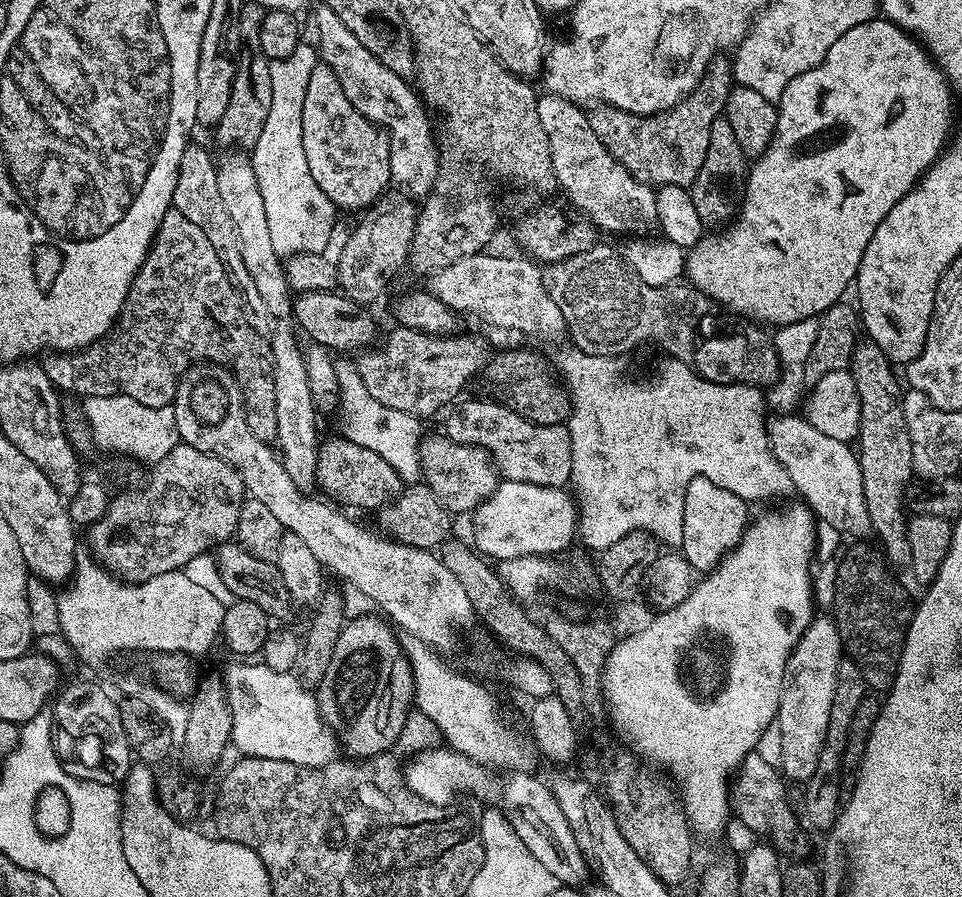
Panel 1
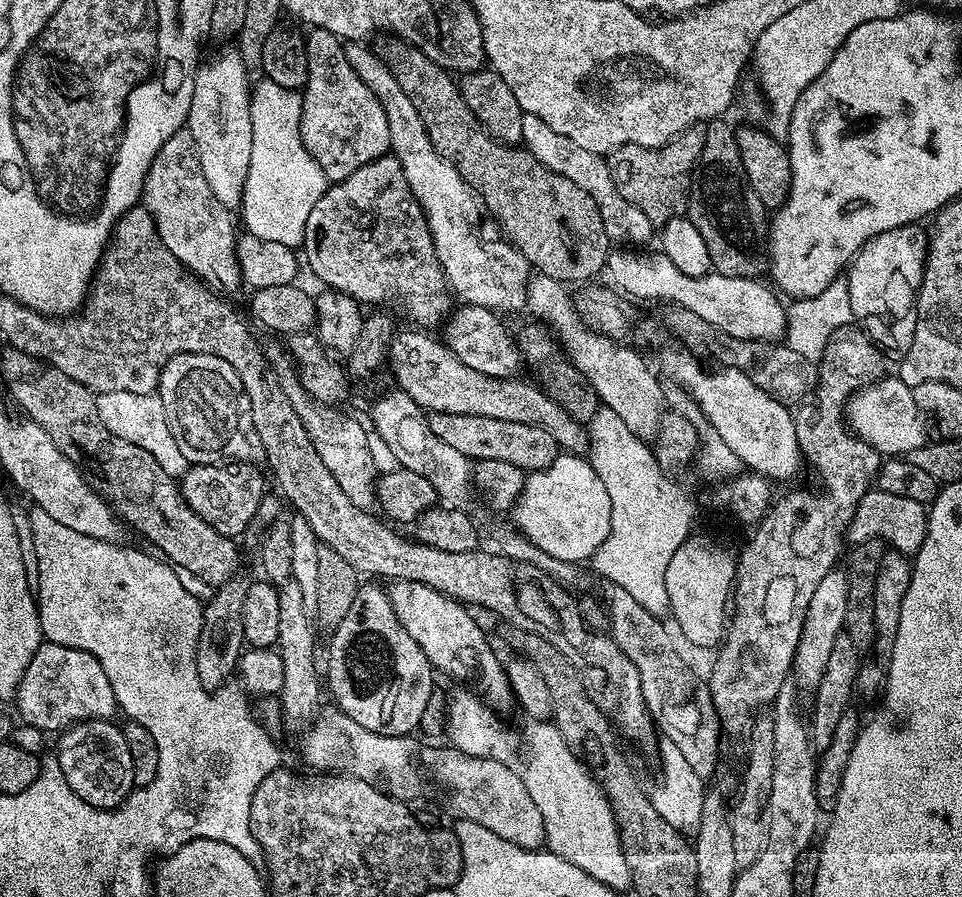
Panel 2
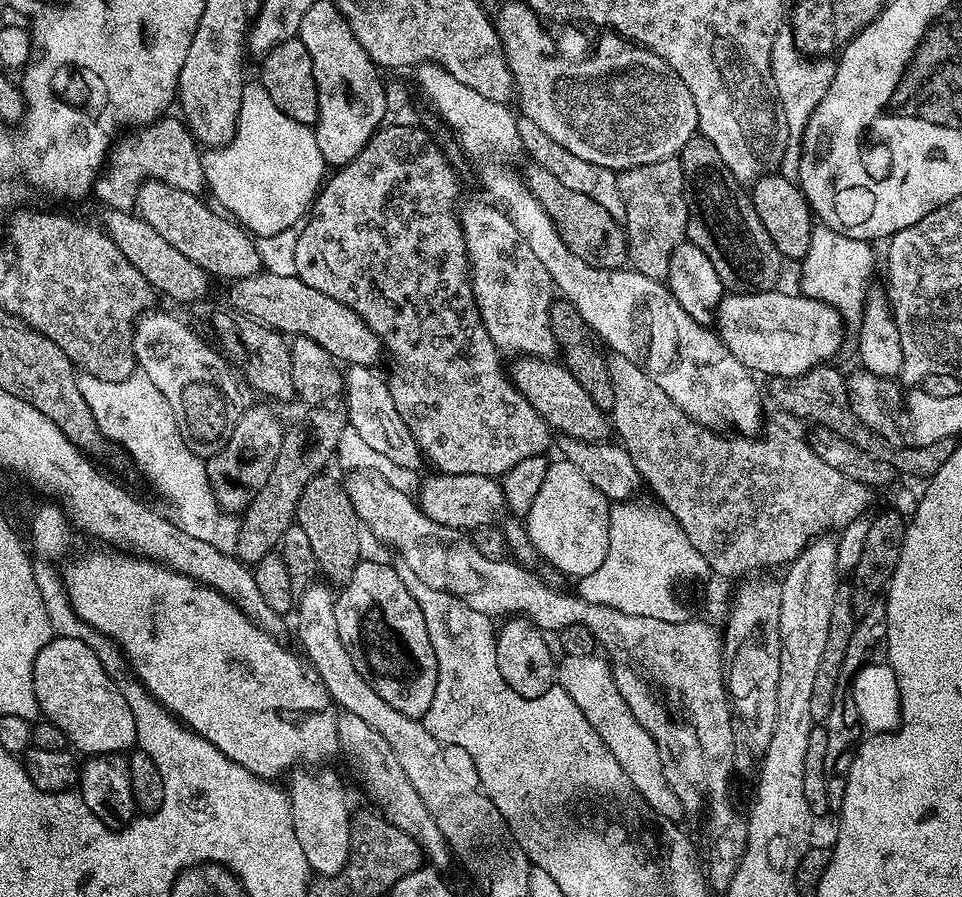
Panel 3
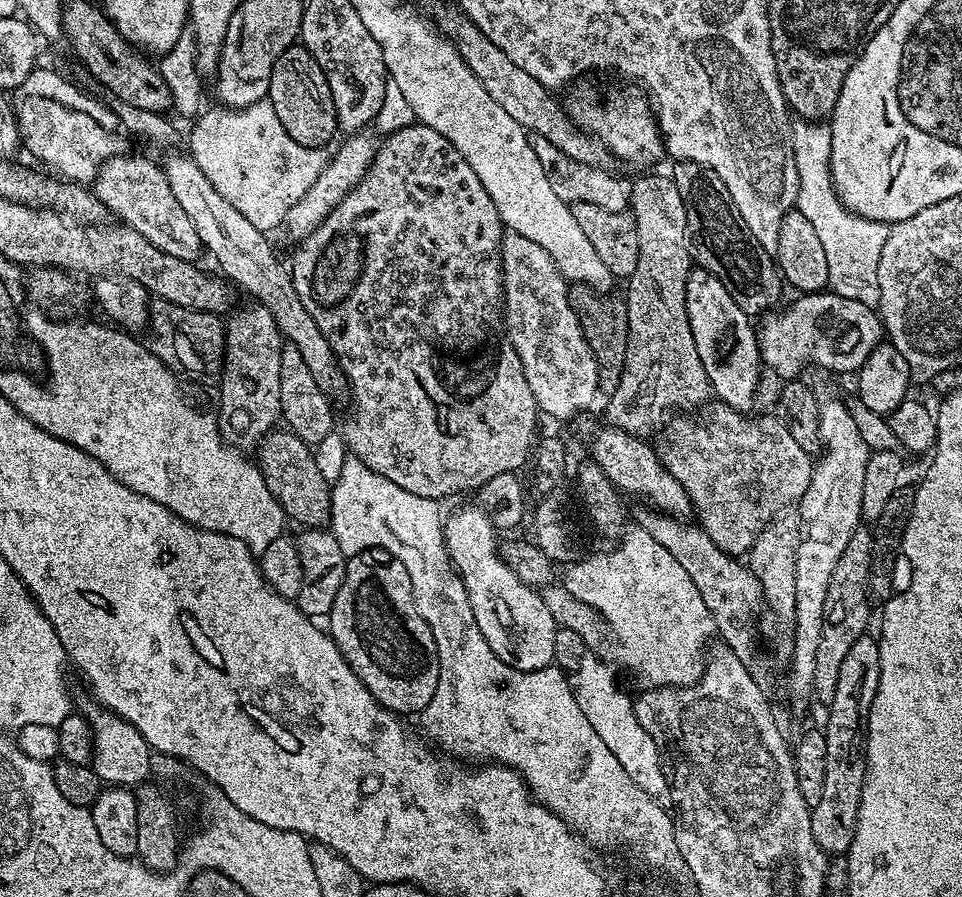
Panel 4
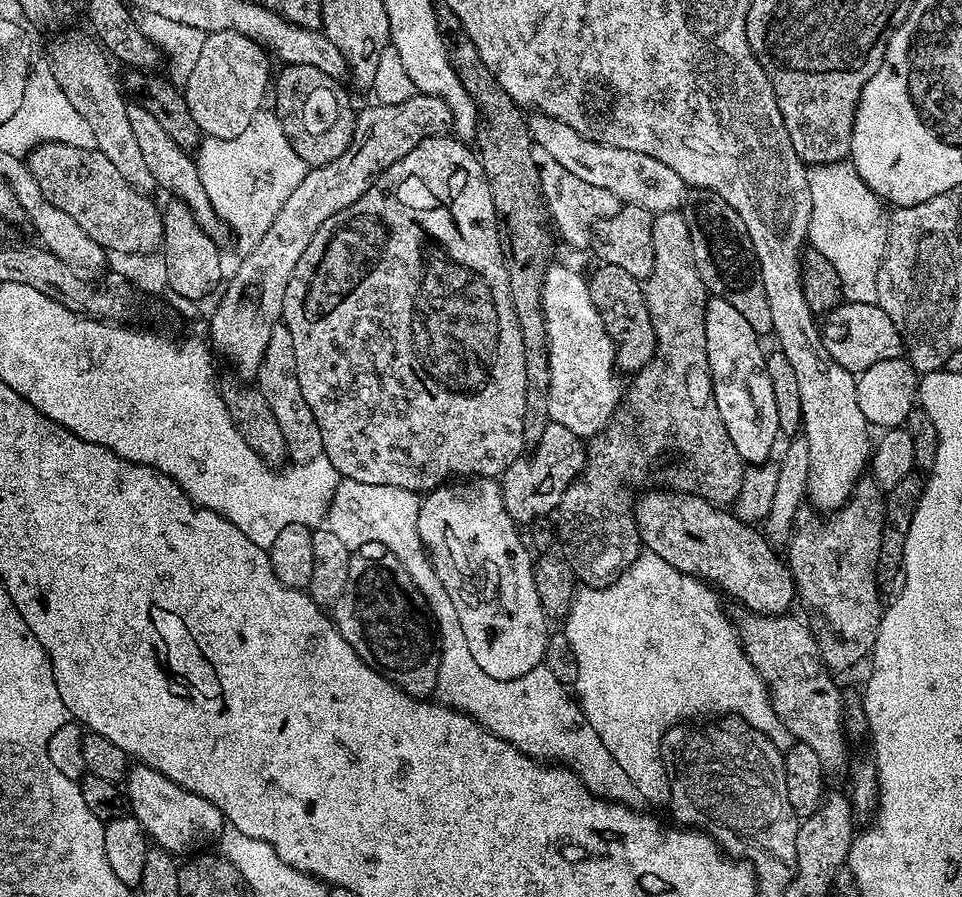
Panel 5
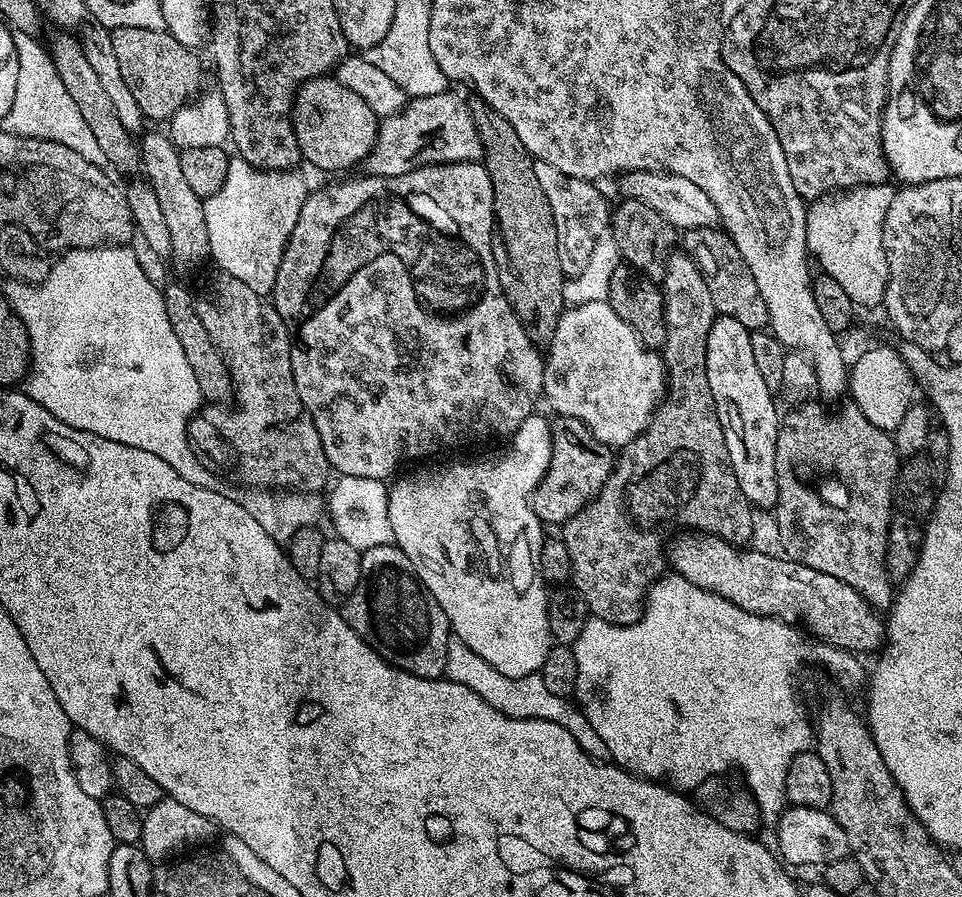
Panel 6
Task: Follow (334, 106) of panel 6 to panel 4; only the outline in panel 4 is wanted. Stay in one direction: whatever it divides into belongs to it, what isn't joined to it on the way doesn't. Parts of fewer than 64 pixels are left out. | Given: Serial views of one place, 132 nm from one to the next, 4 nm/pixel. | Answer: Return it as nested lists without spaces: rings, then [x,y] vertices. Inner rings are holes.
[[[291,44],[280,55],[278,62],[274,62],[266,99],[274,106],[274,114],[278,114],[278,122],[282,122],[286,134],[290,134],[298,146],[324,148],[338,136],[334,98],[330,94],[326,74],[303,44]]]

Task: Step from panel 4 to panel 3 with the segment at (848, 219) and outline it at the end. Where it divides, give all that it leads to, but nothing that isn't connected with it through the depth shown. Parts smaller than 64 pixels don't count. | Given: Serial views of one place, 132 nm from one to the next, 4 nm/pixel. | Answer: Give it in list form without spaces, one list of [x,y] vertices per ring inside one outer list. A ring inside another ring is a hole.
[[[781,30],[777,32],[776,37],[774,38],[774,46],[772,47],[772,53],[770,54],[770,62],[772,63],[772,73],[774,74],[774,86],[778,86],[778,94],[780,95],[780,101],[782,102],[782,114],[786,114],[786,126],[788,127],[786,154],[782,158],[779,171],[788,180],[796,180],[800,174],[800,155],[802,154],[802,146],[800,143],[804,141],[806,122],[810,122],[810,114],[814,114],[818,102],[822,102],[822,98],[826,98],[826,90],[830,90],[830,82],[834,82],[836,60],[832,58],[809,58],[797,48],[796,40],[792,36],[791,31]],[[817,223],[812,230],[810,238],[810,250],[804,255],[800,268],[799,291],[805,296],[814,298],[818,302],[826,302],[838,310],[838,314],[846,322],[858,322],[864,317],[864,303],[868,301],[868,293],[872,280],[872,271],[876,268],[876,256],[872,253],[873,245],[866,240],[850,238],[841,232],[835,232],[833,228],[827,228],[825,224]]]

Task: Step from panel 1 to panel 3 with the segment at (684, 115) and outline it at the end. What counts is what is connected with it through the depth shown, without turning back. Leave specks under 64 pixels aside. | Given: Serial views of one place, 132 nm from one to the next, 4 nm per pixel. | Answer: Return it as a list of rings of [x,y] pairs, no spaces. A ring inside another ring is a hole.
[[[673,158],[662,162],[650,162],[644,166],[630,168],[619,173],[616,181],[624,203],[624,231],[628,234],[628,264],[646,278],[667,281],[671,255],[676,247],[685,243],[688,230],[688,199],[684,193],[684,175],[679,159]]]

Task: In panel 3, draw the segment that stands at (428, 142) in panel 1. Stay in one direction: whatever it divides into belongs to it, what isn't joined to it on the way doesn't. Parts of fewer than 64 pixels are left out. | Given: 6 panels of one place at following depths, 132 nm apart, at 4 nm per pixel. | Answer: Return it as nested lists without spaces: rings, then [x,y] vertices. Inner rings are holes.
[[[491,202],[483,203],[465,203],[459,217],[466,238],[474,298],[486,330],[497,348],[511,354],[555,357],[558,345],[550,322],[554,303],[550,274],[546,274],[546,266],[538,262],[534,250],[526,246],[522,234],[514,230],[514,222],[506,218],[504,211]]]

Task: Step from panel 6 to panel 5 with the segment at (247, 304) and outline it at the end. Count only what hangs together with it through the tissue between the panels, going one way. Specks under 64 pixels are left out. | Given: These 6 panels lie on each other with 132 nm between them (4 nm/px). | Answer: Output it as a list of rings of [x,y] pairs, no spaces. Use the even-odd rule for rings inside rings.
[[[283,322],[274,326],[270,334],[270,346],[260,364],[260,370],[254,377],[259,391],[274,412],[282,436],[288,447],[287,455],[295,463],[310,462],[324,455],[322,446],[322,430],[318,430],[318,422],[314,422],[314,414],[310,406],[306,406],[306,398],[302,398],[302,386],[298,384],[298,362],[294,358],[294,338],[290,338],[290,330]]]

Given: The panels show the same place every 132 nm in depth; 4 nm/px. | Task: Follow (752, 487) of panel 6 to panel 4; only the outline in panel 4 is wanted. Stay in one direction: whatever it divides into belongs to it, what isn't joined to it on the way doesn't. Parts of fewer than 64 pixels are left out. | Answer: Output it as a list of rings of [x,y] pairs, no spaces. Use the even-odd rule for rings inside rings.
[[[699,266],[693,267],[686,278],[686,314],[694,333],[694,346],[698,346],[698,358],[702,358],[708,386],[715,399],[736,412],[751,413],[762,373],[760,342],[753,321],[740,309],[738,302],[730,298],[730,290],[726,290],[714,274]]]

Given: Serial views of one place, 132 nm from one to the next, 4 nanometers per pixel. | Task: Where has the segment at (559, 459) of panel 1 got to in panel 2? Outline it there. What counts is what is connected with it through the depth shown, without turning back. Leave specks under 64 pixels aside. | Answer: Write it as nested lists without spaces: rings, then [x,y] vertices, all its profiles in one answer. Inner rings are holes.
[[[434,412],[428,416],[428,425],[442,442],[454,446],[463,456],[475,462],[477,460],[497,460],[510,462],[523,468],[525,473],[542,471],[550,466],[558,455],[558,445],[546,430],[522,422],[502,422],[498,418],[481,416],[455,416]]]

